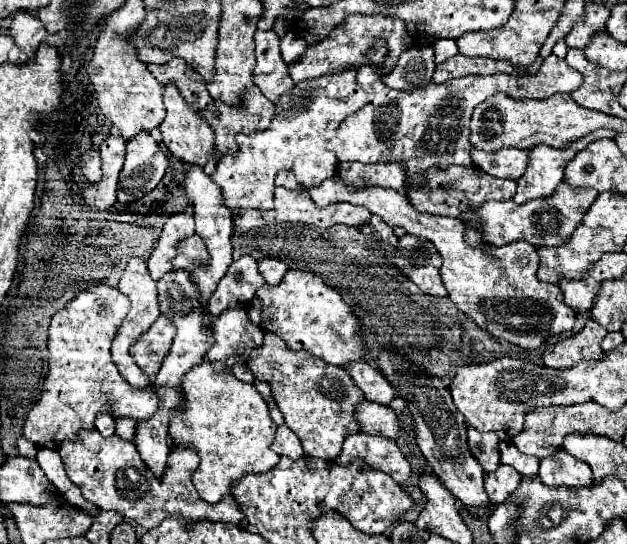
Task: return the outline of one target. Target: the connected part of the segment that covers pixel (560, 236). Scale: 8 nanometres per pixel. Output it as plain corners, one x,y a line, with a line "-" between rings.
561,183
551,197
535,199
535,201
529,201
523,205
515,205
513,201
487,201
481,207
463,213
461,219
473,221
475,215
479,215
481,223
483,223
485,241
495,247
501,247
501,245
507,245
511,241
519,241
519,239
529,241
535,247
539,247
539,245
557,247
571,239
573,231
579,227
579,223
583,221
585,213
589,211
589,207
593,205
595,199
597,199
597,193
593,189
573,189
567,183

